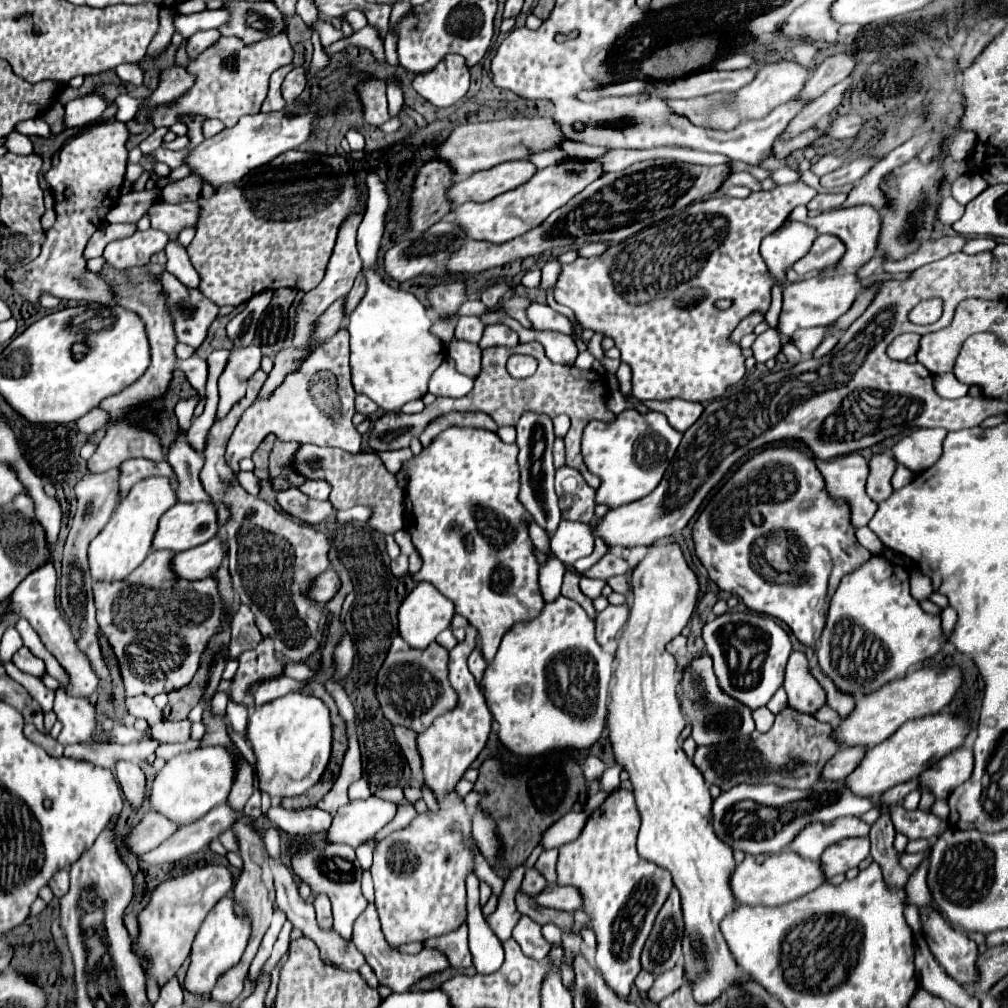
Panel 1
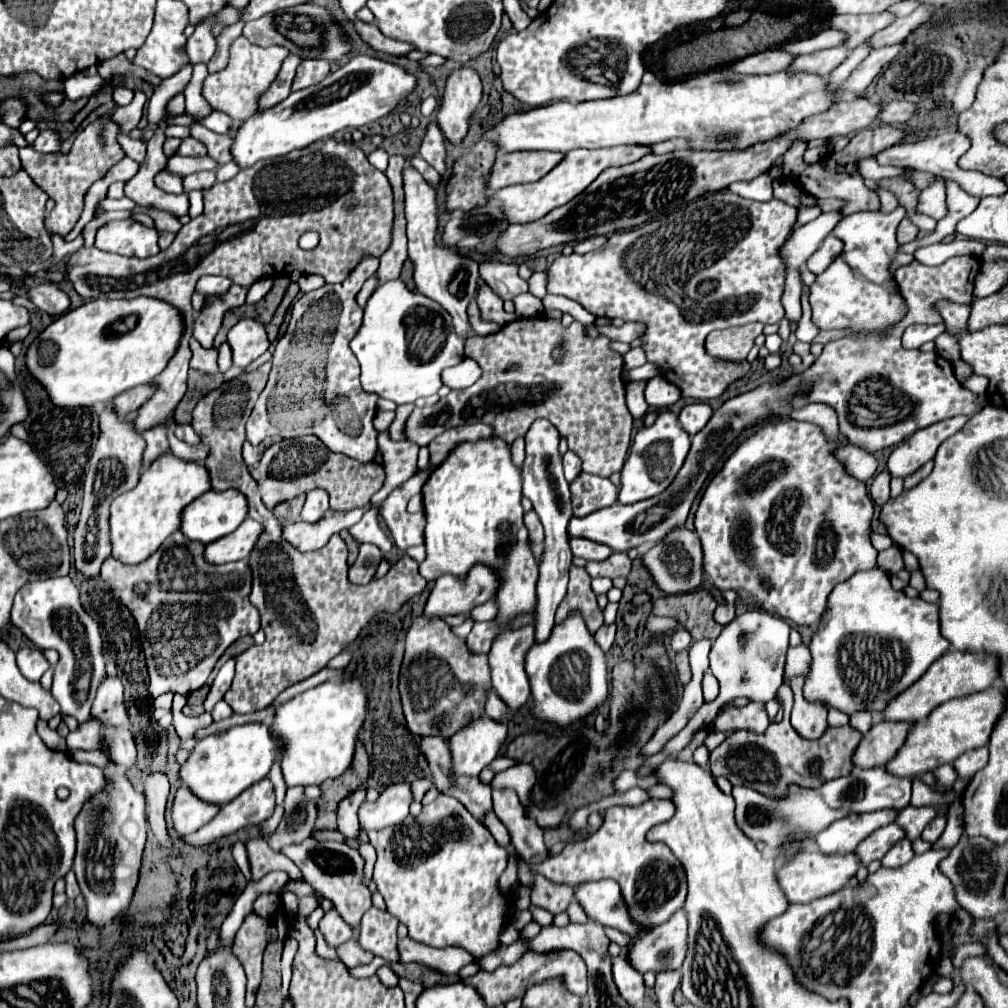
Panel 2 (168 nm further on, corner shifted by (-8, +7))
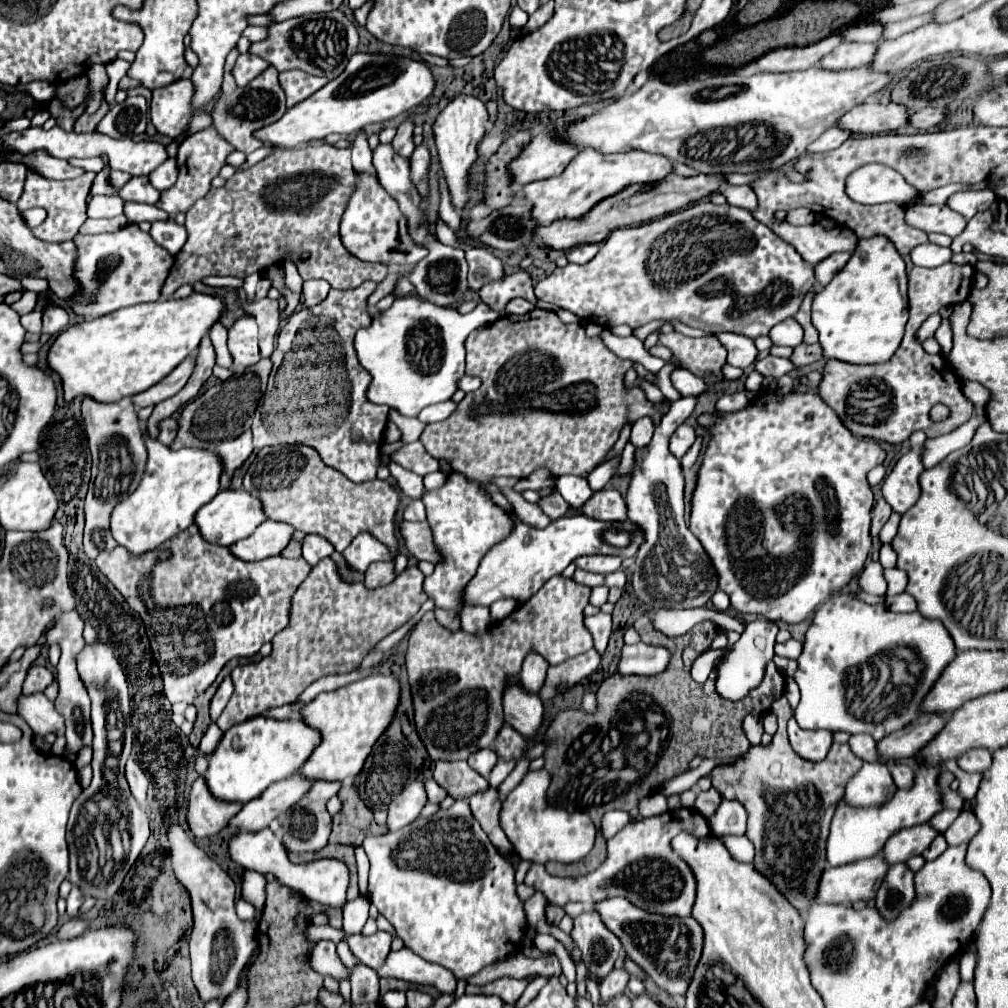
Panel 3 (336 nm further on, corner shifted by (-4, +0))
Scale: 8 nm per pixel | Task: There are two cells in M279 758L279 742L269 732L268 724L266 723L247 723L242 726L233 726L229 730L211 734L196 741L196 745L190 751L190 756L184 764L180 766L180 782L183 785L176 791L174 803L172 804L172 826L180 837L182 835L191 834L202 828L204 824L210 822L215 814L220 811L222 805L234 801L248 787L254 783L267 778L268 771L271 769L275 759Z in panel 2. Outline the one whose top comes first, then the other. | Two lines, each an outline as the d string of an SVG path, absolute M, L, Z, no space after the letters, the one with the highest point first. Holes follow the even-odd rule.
M247 723L242 726L233 726L229 730L211 734L196 741L196 745L190 751L190 756L184 764L180 766L180 782L183 787L190 790L195 798L199 798L202 802L210 803L215 806L226 805L226 803L234 801L248 787L254 783L267 778L268 771L271 769L275 759L279 758L279 742L269 732L268 724L266 723Z
M186 787L178 788L172 804L172 826L180 837L191 834L210 822L221 806L211 805L195 798Z

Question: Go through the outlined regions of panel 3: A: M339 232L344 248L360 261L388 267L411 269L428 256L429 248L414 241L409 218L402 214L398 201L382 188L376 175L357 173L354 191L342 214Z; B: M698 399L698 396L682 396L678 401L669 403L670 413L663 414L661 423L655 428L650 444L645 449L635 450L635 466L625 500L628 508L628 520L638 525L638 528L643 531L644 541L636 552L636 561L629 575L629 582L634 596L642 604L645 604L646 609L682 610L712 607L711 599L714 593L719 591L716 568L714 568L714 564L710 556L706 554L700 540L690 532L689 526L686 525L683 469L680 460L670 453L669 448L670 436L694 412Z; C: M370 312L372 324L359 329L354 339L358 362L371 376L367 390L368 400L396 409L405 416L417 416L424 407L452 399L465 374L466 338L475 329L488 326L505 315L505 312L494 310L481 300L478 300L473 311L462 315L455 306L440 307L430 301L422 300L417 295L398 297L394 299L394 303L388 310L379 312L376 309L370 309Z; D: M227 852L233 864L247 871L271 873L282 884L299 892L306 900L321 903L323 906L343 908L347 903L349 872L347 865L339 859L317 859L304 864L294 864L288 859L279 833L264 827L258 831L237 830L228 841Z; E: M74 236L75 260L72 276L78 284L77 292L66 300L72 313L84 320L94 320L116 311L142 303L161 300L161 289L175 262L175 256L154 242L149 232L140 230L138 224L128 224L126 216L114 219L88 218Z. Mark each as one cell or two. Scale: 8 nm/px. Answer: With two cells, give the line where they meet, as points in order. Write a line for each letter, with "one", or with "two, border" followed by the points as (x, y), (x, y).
A: one
B: one
C: one
D: one
E: two, border (127, 224), (112, 232), (78, 233)

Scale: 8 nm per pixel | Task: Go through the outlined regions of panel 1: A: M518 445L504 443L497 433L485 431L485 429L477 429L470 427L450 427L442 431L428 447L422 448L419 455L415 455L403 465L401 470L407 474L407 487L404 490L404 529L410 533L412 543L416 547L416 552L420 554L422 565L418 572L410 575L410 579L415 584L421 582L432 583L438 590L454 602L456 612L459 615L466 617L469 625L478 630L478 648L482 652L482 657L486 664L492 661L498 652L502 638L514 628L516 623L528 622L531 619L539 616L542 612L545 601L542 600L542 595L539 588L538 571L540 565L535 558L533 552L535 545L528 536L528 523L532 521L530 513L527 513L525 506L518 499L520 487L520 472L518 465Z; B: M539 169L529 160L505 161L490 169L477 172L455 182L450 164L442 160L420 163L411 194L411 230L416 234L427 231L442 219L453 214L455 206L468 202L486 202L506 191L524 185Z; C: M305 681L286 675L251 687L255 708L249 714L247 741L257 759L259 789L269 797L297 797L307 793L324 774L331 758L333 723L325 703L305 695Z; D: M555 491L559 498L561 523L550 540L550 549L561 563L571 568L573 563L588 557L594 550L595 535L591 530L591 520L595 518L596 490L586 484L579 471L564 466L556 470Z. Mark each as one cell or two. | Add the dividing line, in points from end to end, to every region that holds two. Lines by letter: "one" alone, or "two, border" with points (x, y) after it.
A: one
B: two, border (454, 181), (446, 192), (446, 197), (455, 205)
C: two, border (302, 692), (286, 693), (255, 708)
D: two, border (561, 520), (578, 520), (590, 524)

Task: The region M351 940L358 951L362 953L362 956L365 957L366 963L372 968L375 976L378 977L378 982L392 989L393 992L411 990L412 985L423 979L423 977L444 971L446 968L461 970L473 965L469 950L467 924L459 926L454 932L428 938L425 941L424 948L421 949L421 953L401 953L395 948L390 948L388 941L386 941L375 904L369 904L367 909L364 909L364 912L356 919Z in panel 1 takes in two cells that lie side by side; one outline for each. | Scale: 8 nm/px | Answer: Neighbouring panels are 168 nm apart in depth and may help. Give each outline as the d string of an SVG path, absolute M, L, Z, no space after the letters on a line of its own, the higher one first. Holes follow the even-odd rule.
M369 904L367 909L364 909L364 912L356 919L351 940L356 945L358 951L362 953L362 956L365 957L366 963L372 968L375 976L378 977L378 982L392 989L393 992L411 990L412 985L423 979L423 977L428 977L428 975L449 968L448 960L440 950L426 948L424 946L421 949L421 953L407 954L401 953L395 948L390 948L381 929L375 904Z
M467 924L459 926L457 930L439 937L428 938L425 947L437 949L445 954L449 968L466 969L472 964L469 950L469 932Z

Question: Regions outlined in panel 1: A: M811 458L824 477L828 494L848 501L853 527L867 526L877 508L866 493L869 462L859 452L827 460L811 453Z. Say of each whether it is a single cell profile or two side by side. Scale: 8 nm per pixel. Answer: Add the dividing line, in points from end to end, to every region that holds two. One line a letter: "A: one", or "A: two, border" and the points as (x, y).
A: one

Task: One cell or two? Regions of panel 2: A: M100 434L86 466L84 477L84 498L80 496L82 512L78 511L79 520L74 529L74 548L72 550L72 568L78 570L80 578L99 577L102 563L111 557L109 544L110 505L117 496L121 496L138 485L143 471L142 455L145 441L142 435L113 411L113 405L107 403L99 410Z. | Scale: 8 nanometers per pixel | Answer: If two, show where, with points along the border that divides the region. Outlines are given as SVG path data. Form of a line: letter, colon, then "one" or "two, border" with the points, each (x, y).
A: one

